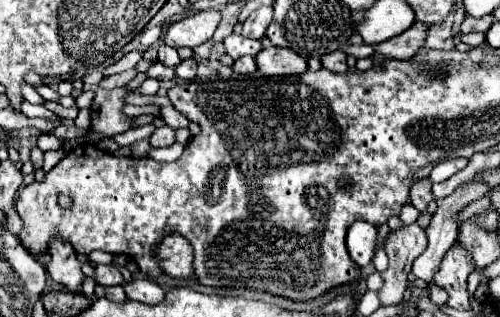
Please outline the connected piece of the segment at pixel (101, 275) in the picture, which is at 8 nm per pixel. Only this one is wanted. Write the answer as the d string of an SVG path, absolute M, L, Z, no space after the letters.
M108 264L96 266L94 280L96 280L96 284L106 286L106 288L108 288L108 286L120 286L120 284L124 284L124 278L122 278L120 270L114 268L114 266L108 266Z

